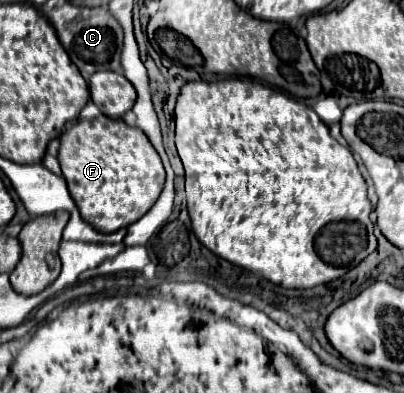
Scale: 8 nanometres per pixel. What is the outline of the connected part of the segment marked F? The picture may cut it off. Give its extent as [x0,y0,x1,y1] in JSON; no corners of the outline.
[58,115,164,233]

